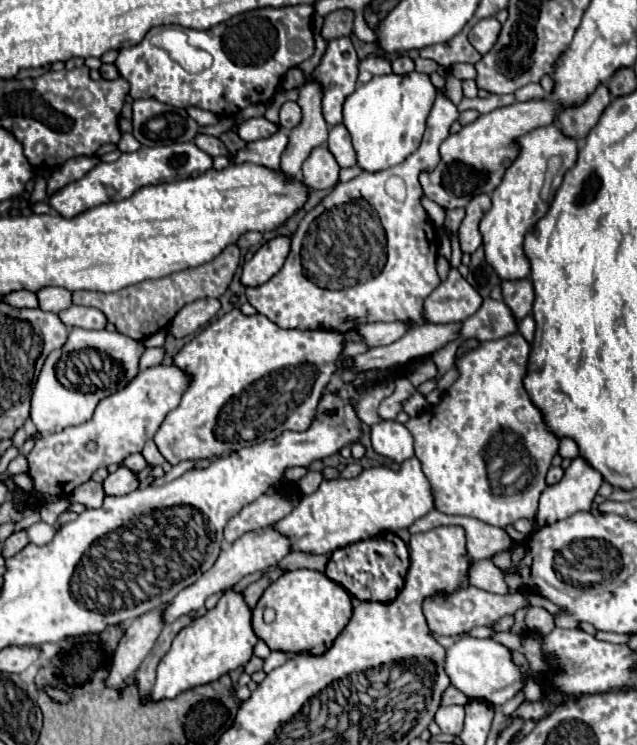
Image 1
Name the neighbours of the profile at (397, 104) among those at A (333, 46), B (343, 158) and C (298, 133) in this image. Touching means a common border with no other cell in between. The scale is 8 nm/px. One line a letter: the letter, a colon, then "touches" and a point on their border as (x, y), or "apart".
A: touches (345, 100)
B: touches (351, 142)
C: apart

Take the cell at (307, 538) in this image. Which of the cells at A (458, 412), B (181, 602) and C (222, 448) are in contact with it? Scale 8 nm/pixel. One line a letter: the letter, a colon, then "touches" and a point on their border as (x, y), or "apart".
A: touches (426, 480)
B: touches (282, 535)
C: apart

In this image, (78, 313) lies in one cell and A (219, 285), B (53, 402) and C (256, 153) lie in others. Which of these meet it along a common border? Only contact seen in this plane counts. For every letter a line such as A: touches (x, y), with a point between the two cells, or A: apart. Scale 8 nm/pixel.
A: touches (94, 307)
B: touches (86, 329)
C: apart

